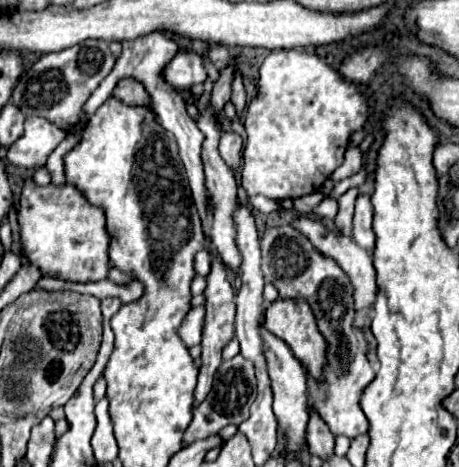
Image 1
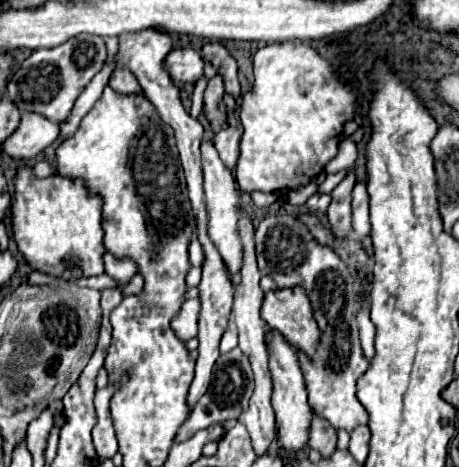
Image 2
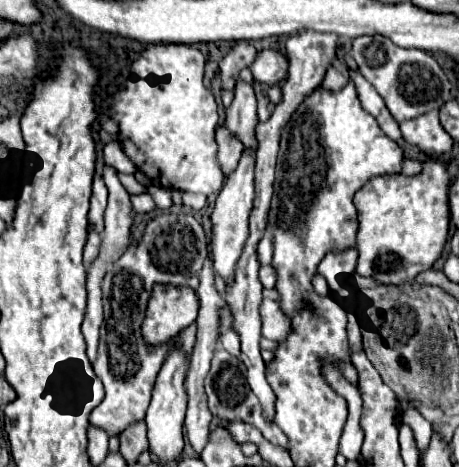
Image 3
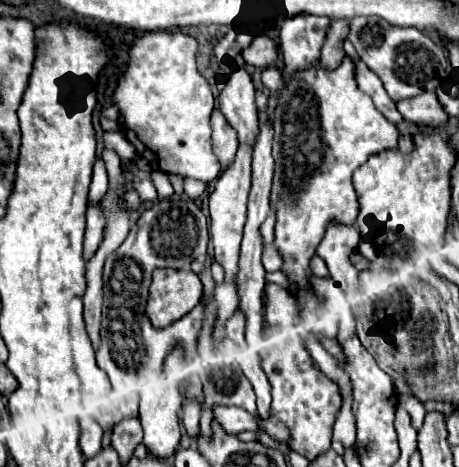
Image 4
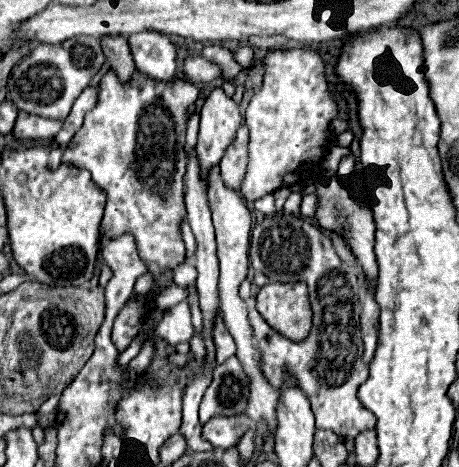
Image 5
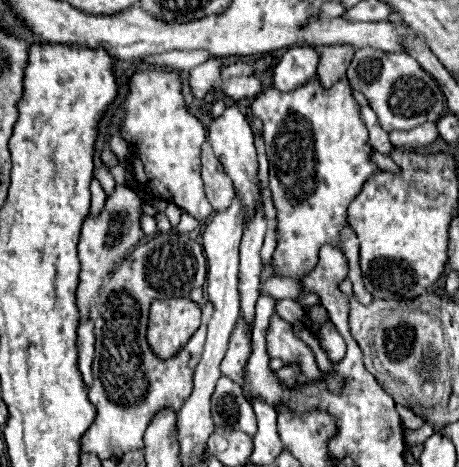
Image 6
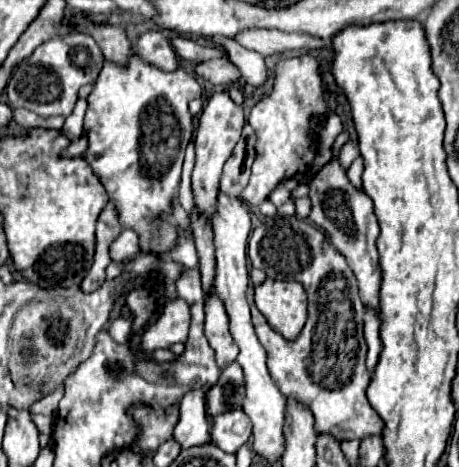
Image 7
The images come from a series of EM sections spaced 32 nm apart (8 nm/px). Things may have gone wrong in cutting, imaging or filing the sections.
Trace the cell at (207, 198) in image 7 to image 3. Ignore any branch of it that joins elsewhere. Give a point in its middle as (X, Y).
(241, 116)

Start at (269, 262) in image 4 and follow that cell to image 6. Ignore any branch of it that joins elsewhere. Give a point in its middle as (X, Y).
(286, 288)

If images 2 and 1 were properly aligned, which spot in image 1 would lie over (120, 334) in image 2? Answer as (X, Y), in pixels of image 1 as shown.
(122, 341)

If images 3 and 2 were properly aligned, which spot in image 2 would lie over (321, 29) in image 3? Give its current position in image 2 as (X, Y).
(137, 29)

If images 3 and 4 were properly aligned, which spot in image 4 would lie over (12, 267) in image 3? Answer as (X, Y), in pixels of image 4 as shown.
(13, 256)

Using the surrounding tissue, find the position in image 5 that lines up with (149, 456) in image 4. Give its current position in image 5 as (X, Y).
(305, 466)

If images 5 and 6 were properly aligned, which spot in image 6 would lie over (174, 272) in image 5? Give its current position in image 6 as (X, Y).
(281, 287)

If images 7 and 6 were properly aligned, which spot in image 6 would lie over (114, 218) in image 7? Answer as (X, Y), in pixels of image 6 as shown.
(340, 232)

